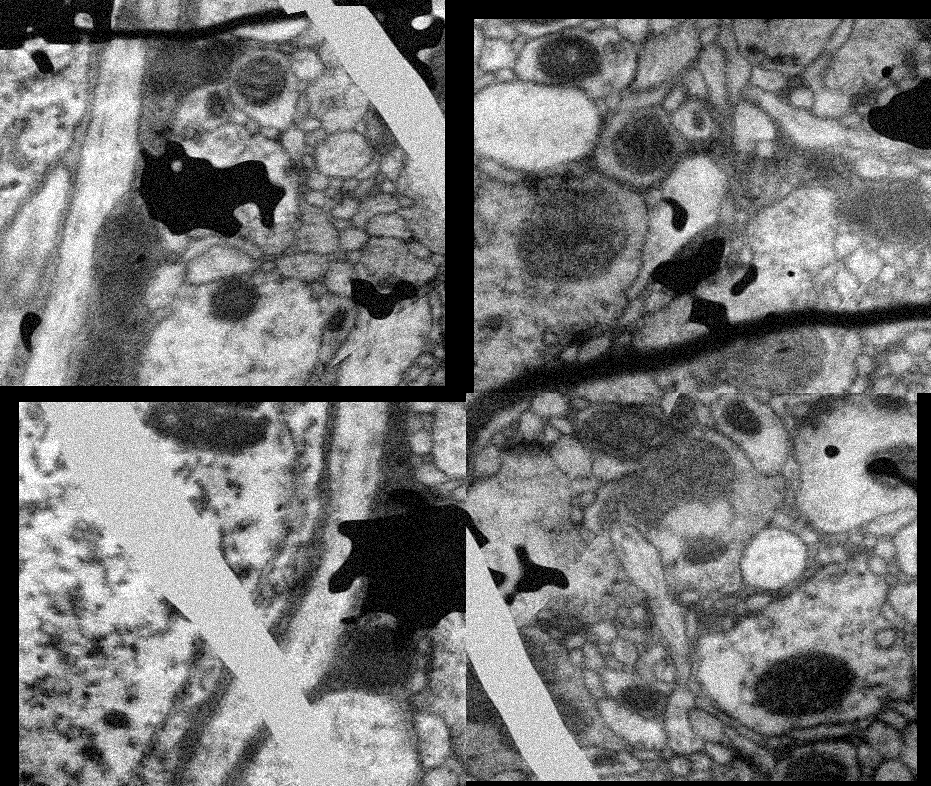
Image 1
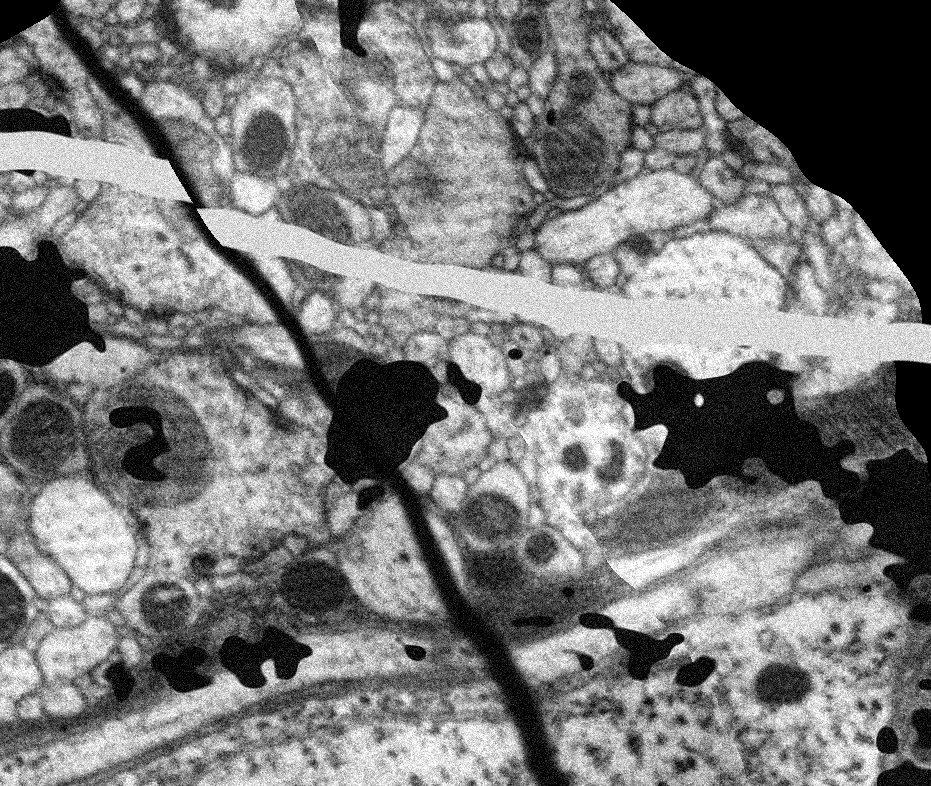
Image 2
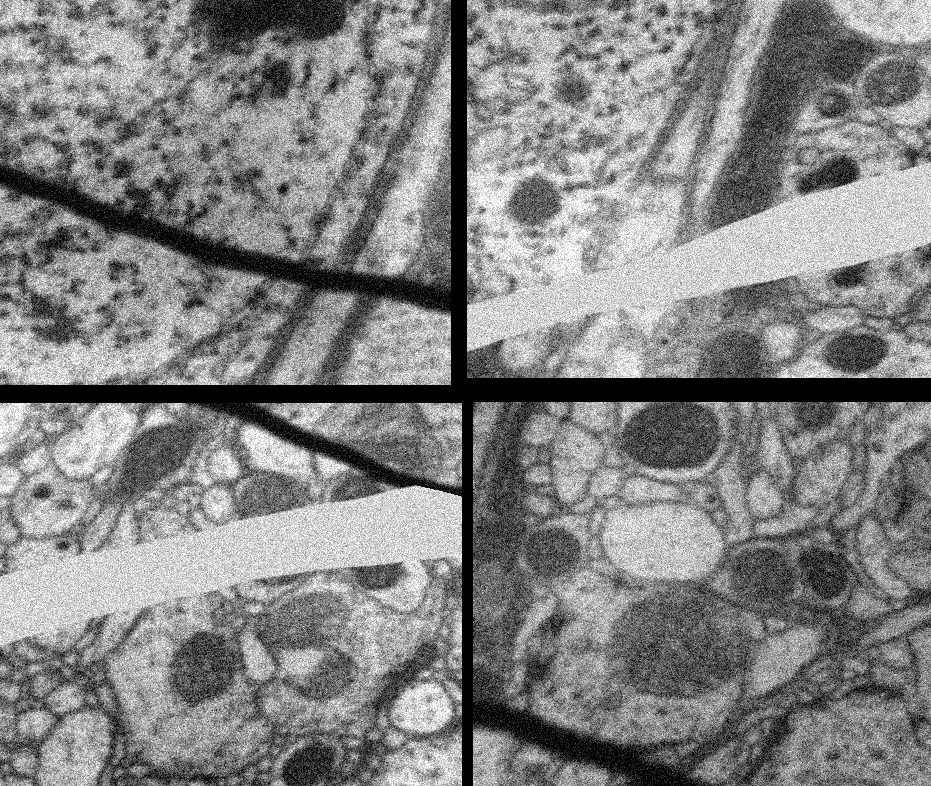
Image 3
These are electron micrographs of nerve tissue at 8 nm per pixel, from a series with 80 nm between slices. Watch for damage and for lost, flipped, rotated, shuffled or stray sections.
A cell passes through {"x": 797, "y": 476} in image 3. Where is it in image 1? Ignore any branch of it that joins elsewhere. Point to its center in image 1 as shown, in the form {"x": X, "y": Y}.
{"x": 662, "y": 56}

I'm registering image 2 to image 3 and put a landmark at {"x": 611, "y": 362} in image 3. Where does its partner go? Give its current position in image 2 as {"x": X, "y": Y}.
{"x": 826, "y": 558}

